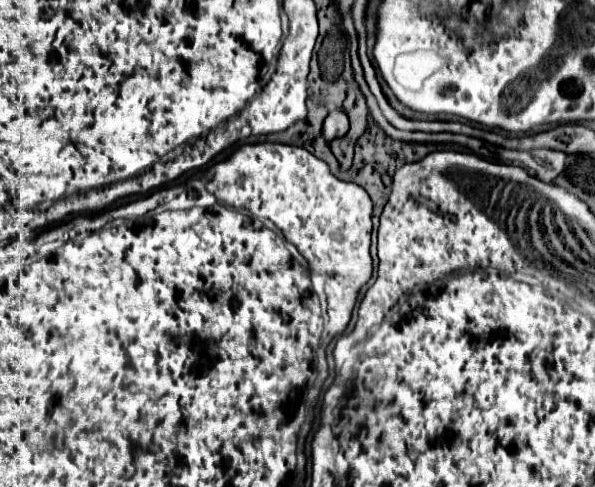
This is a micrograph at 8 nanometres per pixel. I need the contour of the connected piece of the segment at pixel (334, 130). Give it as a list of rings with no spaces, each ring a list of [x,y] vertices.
[[[335,109],[327,115],[327,119],[323,121],[323,129],[321,129],[321,135],[325,141],[333,141],[333,139],[339,139],[347,133],[347,127],[349,127],[349,121],[347,121],[347,115],[343,115],[343,111]]]

